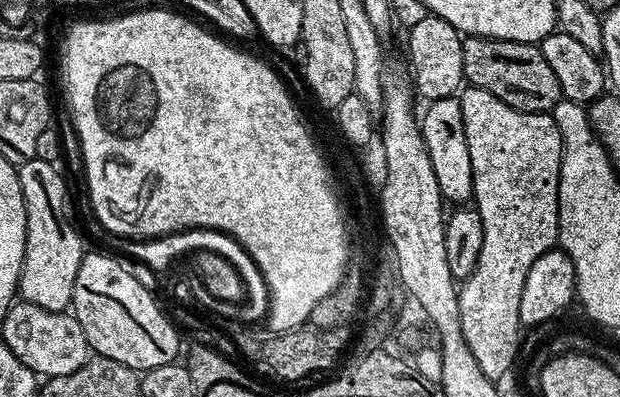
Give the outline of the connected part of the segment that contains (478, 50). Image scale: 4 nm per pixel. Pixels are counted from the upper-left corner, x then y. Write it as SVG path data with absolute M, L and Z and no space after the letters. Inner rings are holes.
M470 35L463 42L463 73L468 86L487 89L487 93L495 93L499 101L520 112L552 112L563 97L555 71L540 46L532 43Z

